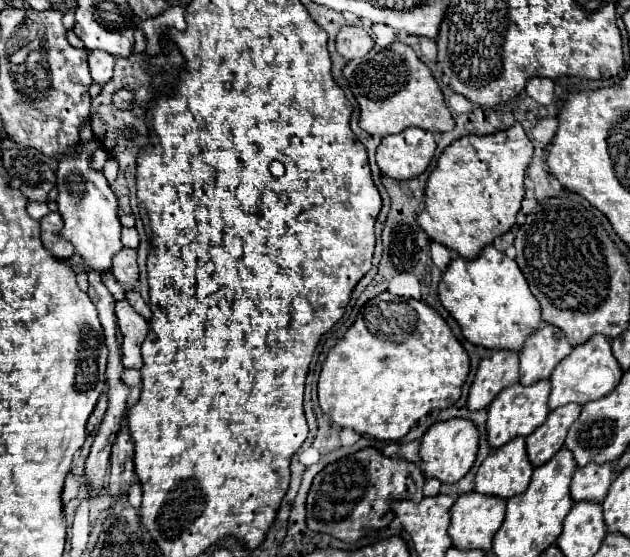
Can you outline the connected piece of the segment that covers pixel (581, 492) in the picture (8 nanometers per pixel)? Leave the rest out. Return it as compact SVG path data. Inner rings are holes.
M588 462L586 466L576 468L570 484L570 496L574 502L582 500L602 502L610 486L610 480L612 480L612 466L608 462L604 464Z

